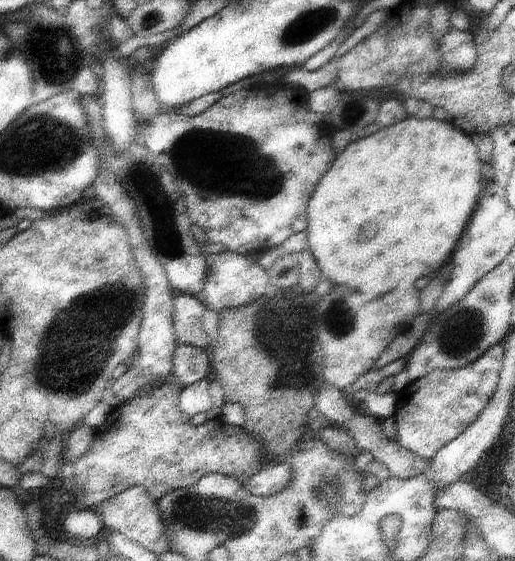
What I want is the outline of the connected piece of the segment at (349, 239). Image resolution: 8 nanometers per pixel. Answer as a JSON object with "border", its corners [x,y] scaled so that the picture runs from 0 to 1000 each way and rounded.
{"border":[[[788,209],[777,219],[765,219],[757,226],[742,226],[730,237],[715,241],[715,244],[695,244],[691,251],[683,251],[676,262],[668,262],[668,269],[660,276],[649,280],[645,294],[637,298],[637,305],[621,316],[621,323],[614,326],[602,358],[598,358],[598,405],[594,405],[594,422],[598,422],[598,444],[625,487],[629,497],[637,497],[649,512],[680,512],[699,526],[711,529],[734,529],[746,522],[757,522],[761,515],[777,512],[781,504],[804,504],[819,494],[843,494],[858,483],[858,476],[866,476],[878,465],[878,451],[889,437],[889,426],[897,422],[897,415],[909,408],[917,380],[928,365],[928,355],[944,333],[940,316],[932,312],[936,301],[936,287],[928,280],[924,262],[917,258],[917,244],[909,244],[905,237],[897,237],[885,223],[870,219],[870,216],[847,216],[847,212],[804,212],[804,209]]]}

